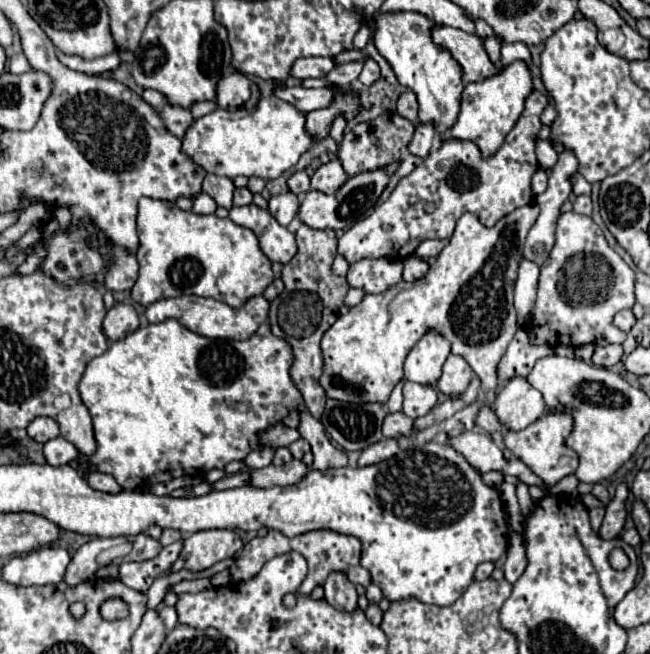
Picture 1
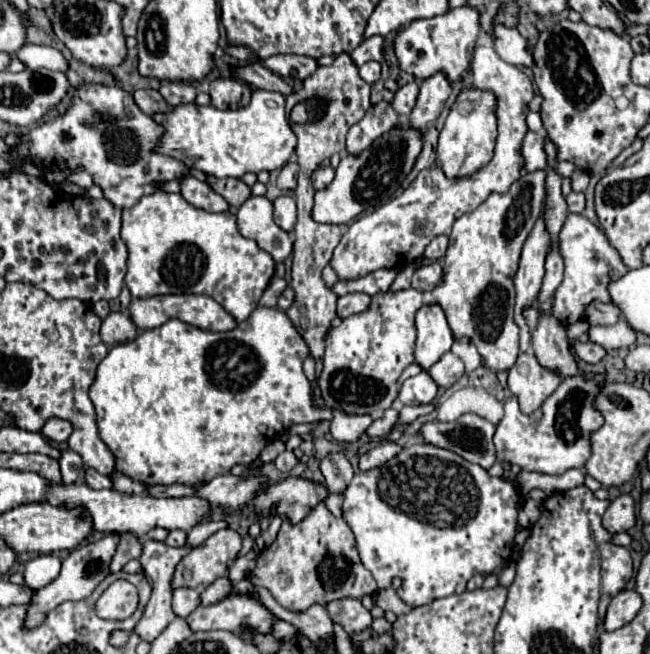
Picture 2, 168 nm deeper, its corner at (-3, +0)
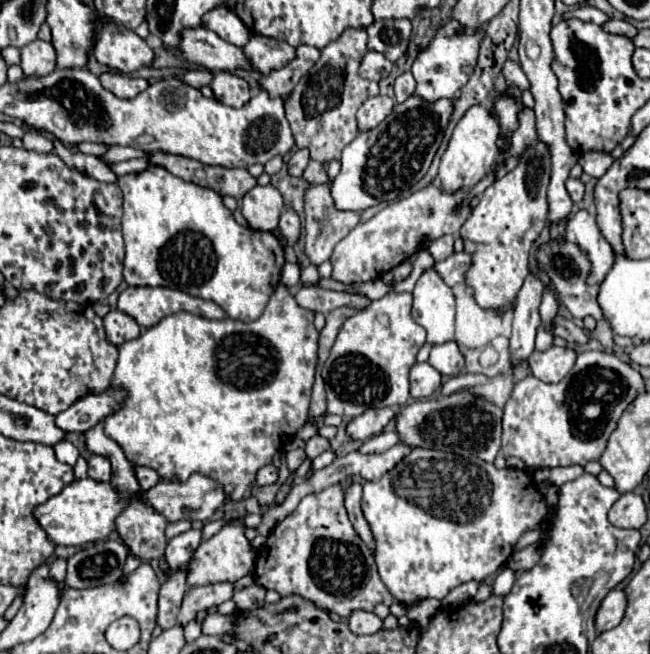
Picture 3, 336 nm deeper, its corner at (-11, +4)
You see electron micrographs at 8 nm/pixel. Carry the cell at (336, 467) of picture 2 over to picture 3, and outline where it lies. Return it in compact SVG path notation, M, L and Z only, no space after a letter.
M352 482L348 488L346 488L346 510L348 510L348 516L350 516L350 522L354 524L358 536L364 540L364 544L374 552L374 538L372 538L372 530L362 514L362 508L360 508L360 498L362 498L362 486L358 482Z

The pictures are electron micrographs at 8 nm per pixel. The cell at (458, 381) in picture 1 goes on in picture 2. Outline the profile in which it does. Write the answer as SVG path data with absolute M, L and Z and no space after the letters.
M446 352L430 370L428 374L434 378L434 382L442 388L450 388L464 376L464 362L456 358L456 354Z

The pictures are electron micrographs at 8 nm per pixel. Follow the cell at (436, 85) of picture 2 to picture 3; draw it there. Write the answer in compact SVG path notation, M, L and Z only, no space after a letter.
M448 20L446 24L442 24L436 30L434 38L428 42L426 50L418 52L418 56L412 64L412 74L416 78L414 94L428 102L436 102L440 98L454 98L458 94L458 90L468 82L468 78L476 66L482 38L484 38L484 30L476 30L474 34L464 34L462 26L456 20Z

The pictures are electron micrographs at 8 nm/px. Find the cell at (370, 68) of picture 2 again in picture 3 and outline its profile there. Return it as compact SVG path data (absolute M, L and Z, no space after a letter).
M368 50L360 62L360 76L366 80L380 82L390 74L390 70L392 70L392 62L388 62L388 58L384 58L380 52L374 50Z

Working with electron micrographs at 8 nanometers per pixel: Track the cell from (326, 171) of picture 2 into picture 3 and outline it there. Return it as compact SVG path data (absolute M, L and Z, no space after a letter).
M310 160L310 162L308 162L308 166L306 166L302 178L308 180L310 184L326 184L326 182L328 182L324 166L322 166L320 162L316 162L316 160Z

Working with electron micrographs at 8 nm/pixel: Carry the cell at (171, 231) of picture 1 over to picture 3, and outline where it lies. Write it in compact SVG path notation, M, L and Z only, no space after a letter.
M148 166L138 174L120 176L118 186L124 192L122 234L126 256L122 274L128 286L168 286L190 296L216 302L232 320L252 322L260 318L272 290L280 282L284 266L284 246L274 234L240 226L224 206L220 194L210 188L184 182L162 166Z

